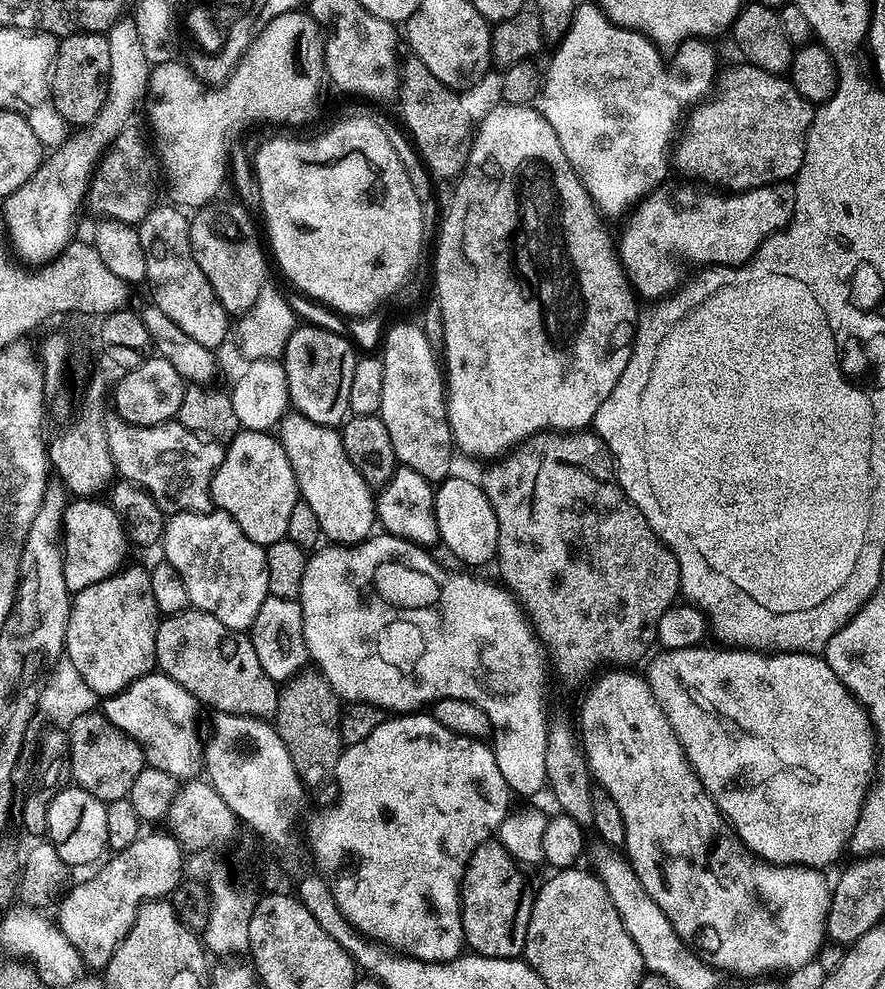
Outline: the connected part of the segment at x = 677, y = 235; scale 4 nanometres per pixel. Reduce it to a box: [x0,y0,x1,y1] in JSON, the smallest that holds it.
[618,182,796,298]

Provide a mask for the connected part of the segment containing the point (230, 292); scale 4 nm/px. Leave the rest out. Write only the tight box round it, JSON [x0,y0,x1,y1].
[187,203,268,314]

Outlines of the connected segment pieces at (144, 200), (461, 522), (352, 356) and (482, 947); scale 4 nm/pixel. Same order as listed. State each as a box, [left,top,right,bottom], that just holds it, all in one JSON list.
[[87,126,158,225],[435,476,498,565],[282,323,357,428],[460,838,534,960]]

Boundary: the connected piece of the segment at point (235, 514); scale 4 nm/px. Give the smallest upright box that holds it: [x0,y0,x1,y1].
[212,430,297,546]

